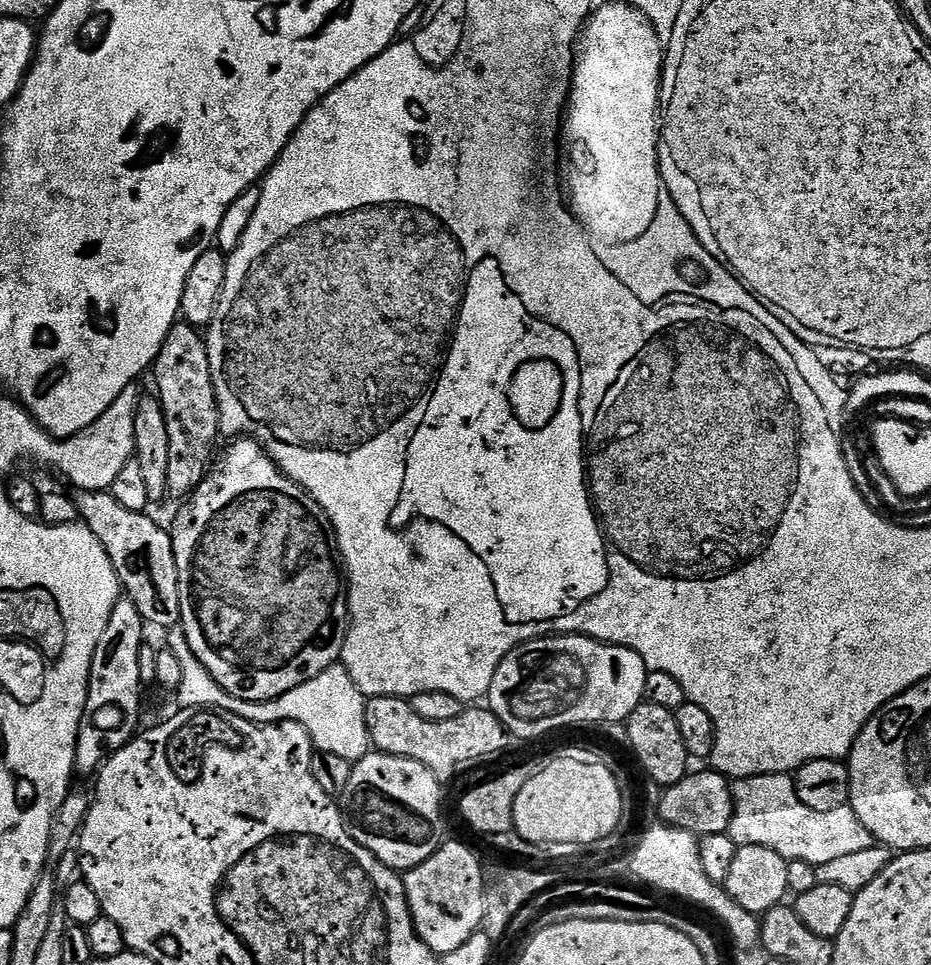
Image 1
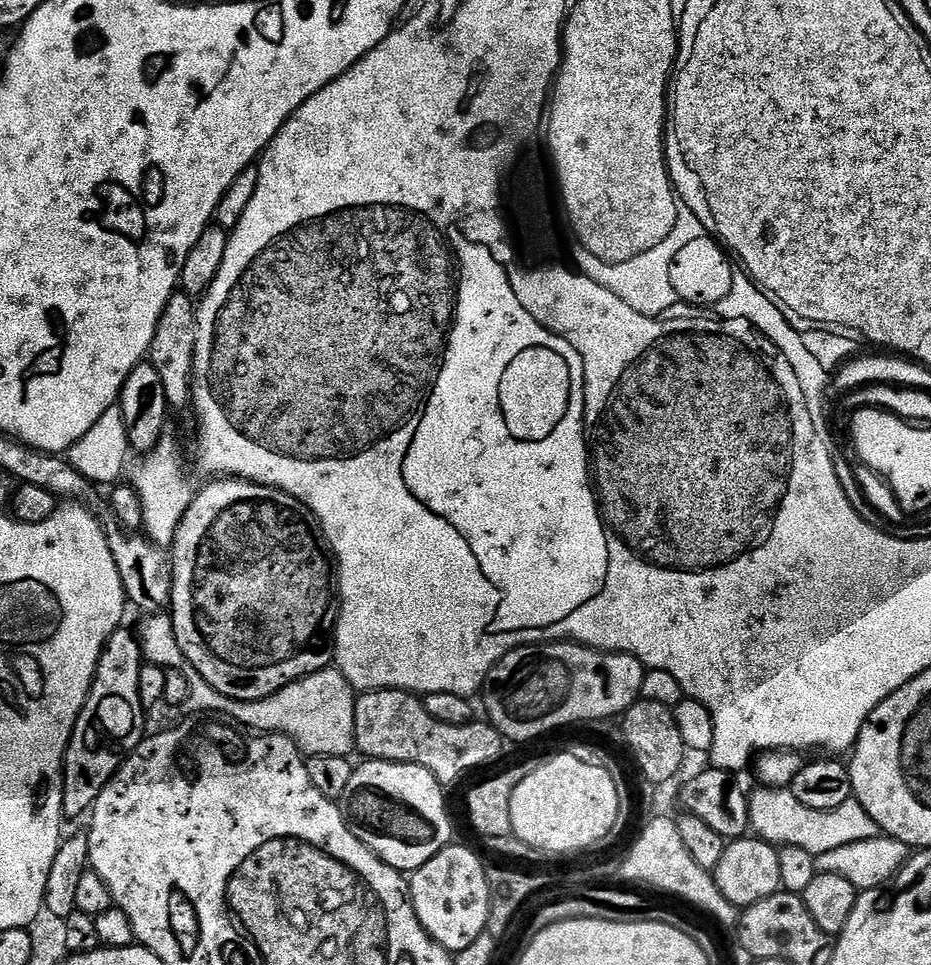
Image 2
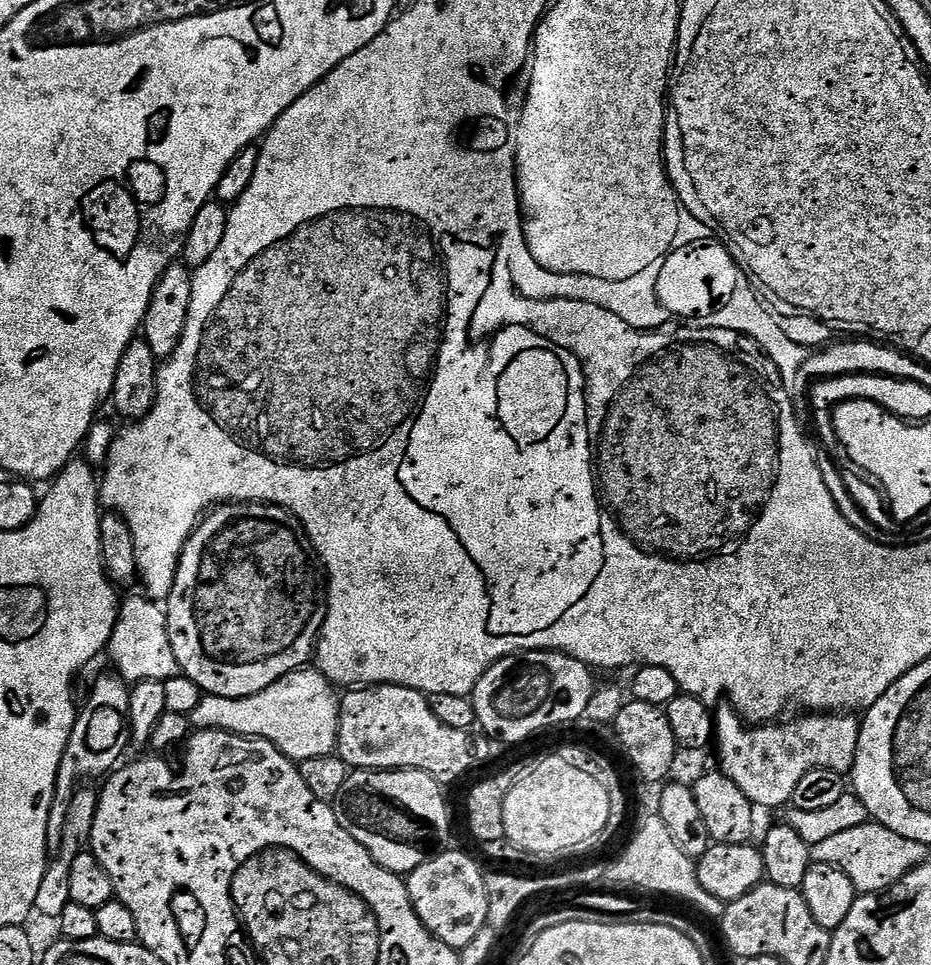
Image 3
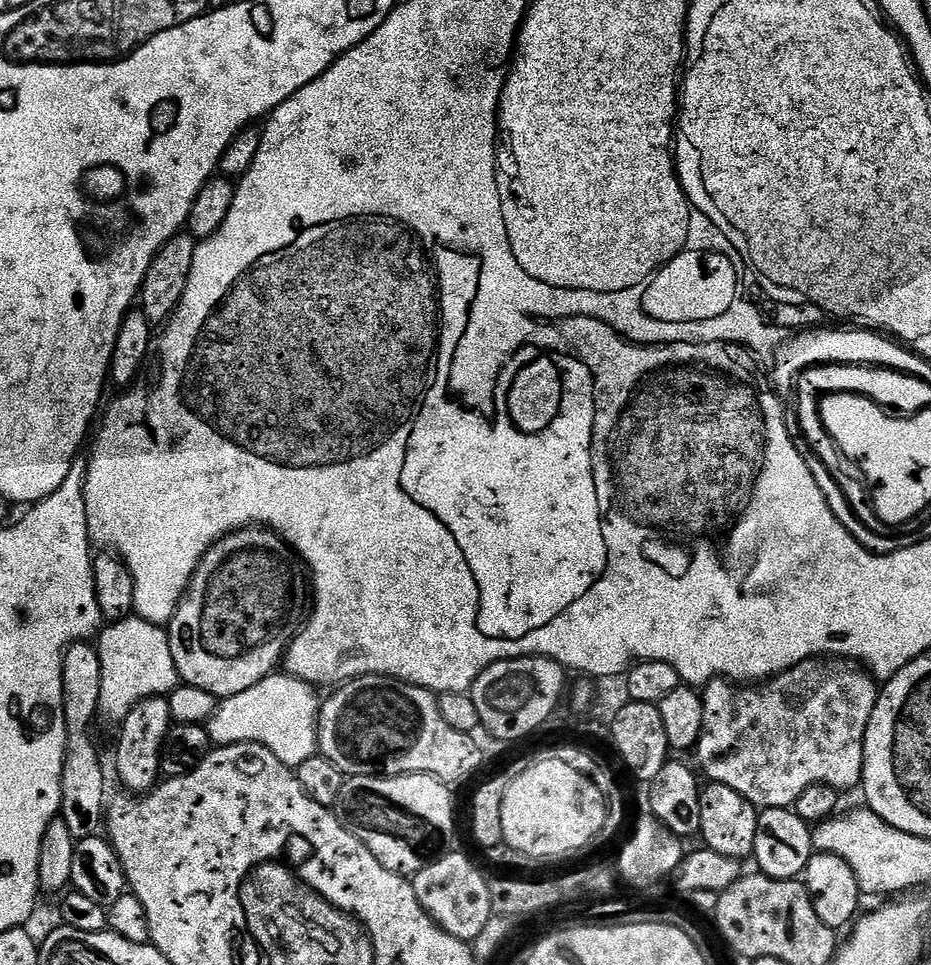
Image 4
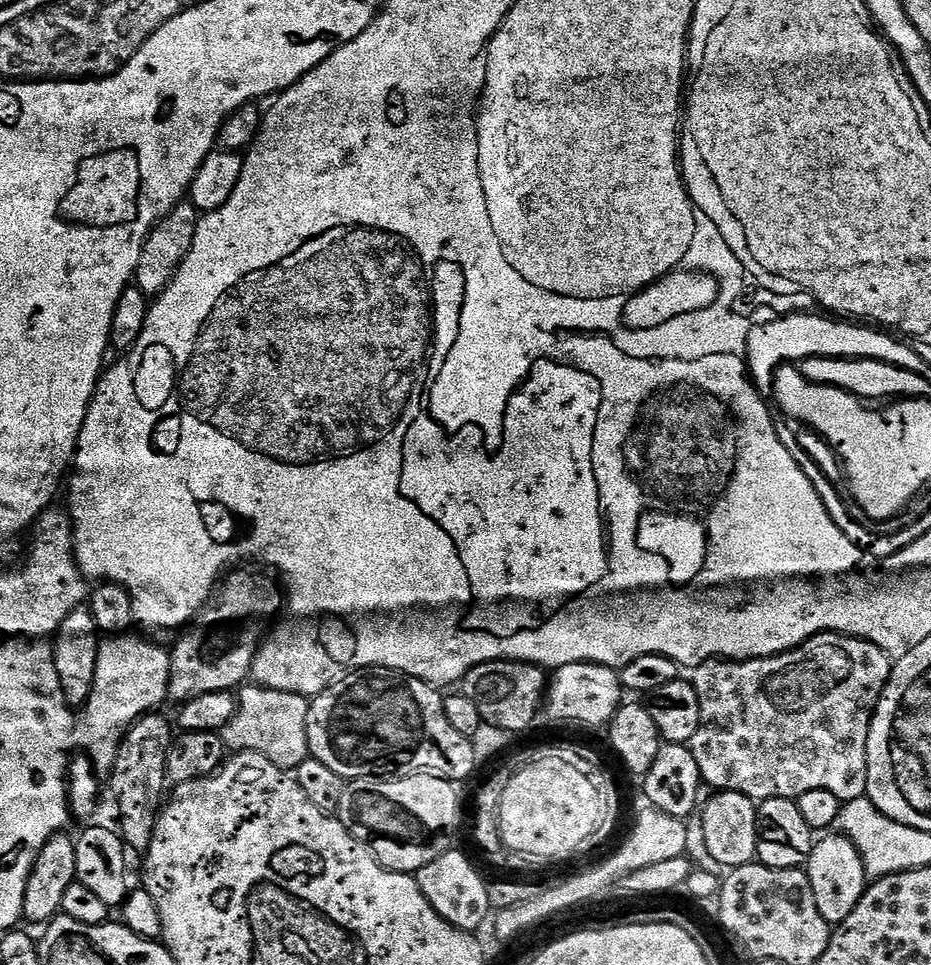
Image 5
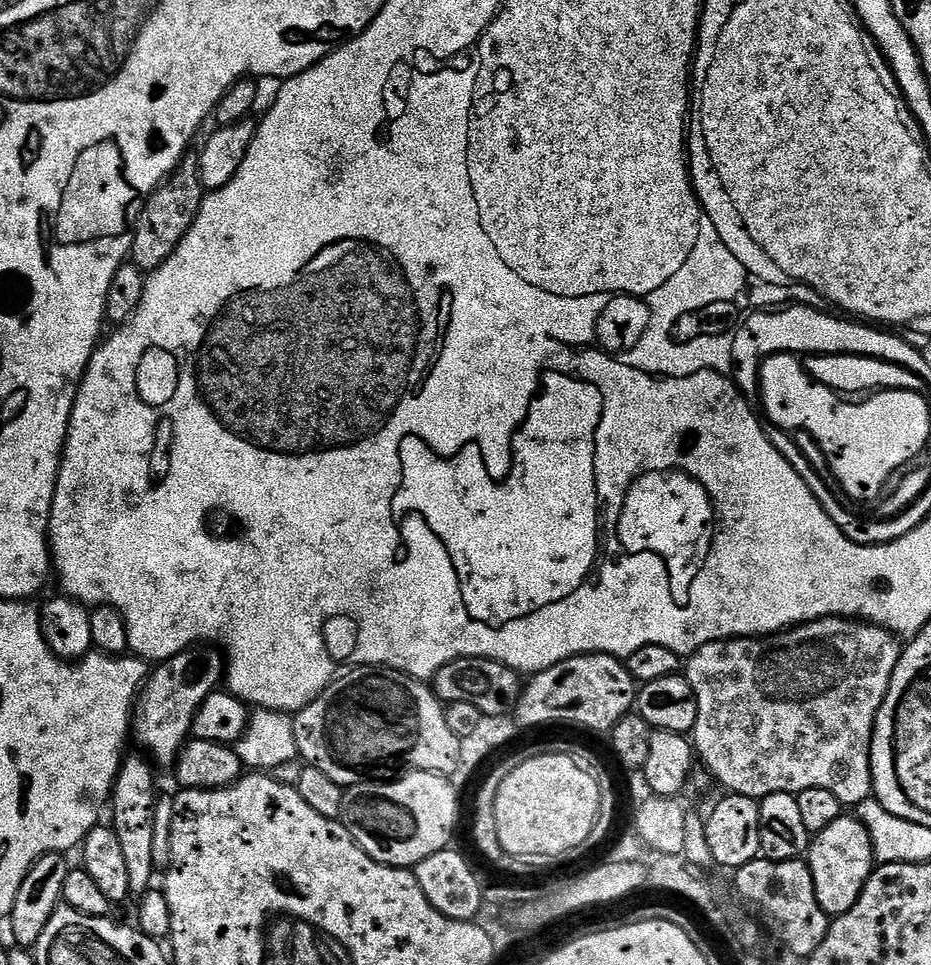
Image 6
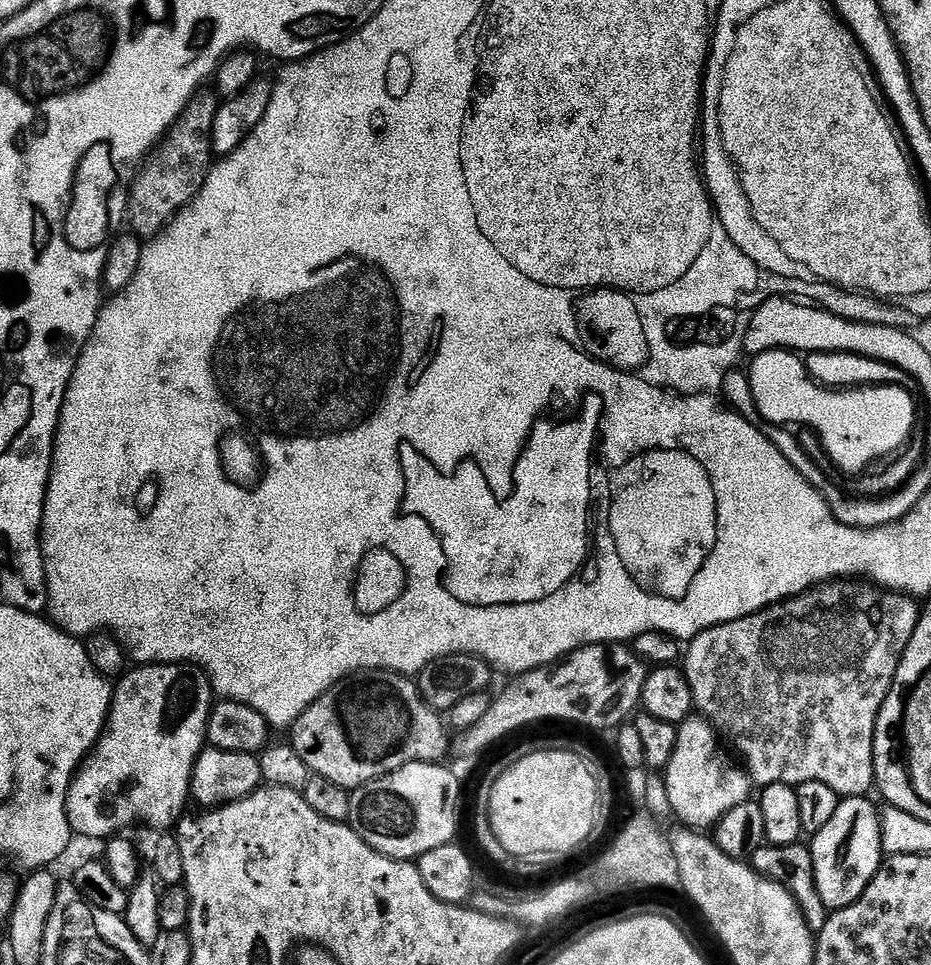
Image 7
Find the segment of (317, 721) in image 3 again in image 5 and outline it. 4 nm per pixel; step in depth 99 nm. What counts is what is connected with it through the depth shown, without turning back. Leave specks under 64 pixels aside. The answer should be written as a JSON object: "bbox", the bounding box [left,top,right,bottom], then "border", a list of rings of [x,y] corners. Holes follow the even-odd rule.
{"bbox":[222,686,309,770],"border":[[[244,686],[239,689],[236,702],[236,719],[225,726],[222,733],[224,747],[229,753],[257,752],[270,762],[285,770],[296,769],[301,762],[309,759],[306,738],[306,714],[309,697],[299,696],[259,686]]]}

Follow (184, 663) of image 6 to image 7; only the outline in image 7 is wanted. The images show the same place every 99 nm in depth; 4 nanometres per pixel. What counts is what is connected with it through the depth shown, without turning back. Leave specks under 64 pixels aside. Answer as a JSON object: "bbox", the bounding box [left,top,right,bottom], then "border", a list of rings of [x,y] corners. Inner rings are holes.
{"bbox":[66,664,214,841],"border":[[[145,664],[136,666],[125,671],[124,675],[119,677],[112,694],[112,708],[108,711],[108,723],[104,726],[104,732],[100,735],[100,740],[92,750],[92,755],[88,757],[86,763],[77,772],[72,784],[68,787],[68,801],[66,810],[68,811],[68,821],[72,827],[73,833],[77,837],[89,836],[92,840],[103,841],[105,838],[112,838],[117,835],[119,828],[124,828],[134,820],[141,820],[141,825],[148,828],[157,828],[168,830],[181,819],[185,811],[184,803],[189,803],[190,787],[192,781],[192,767],[196,764],[197,757],[206,747],[205,728],[208,725],[208,714],[214,703],[214,693],[212,685],[208,683],[204,671],[197,668],[194,664]]]}

